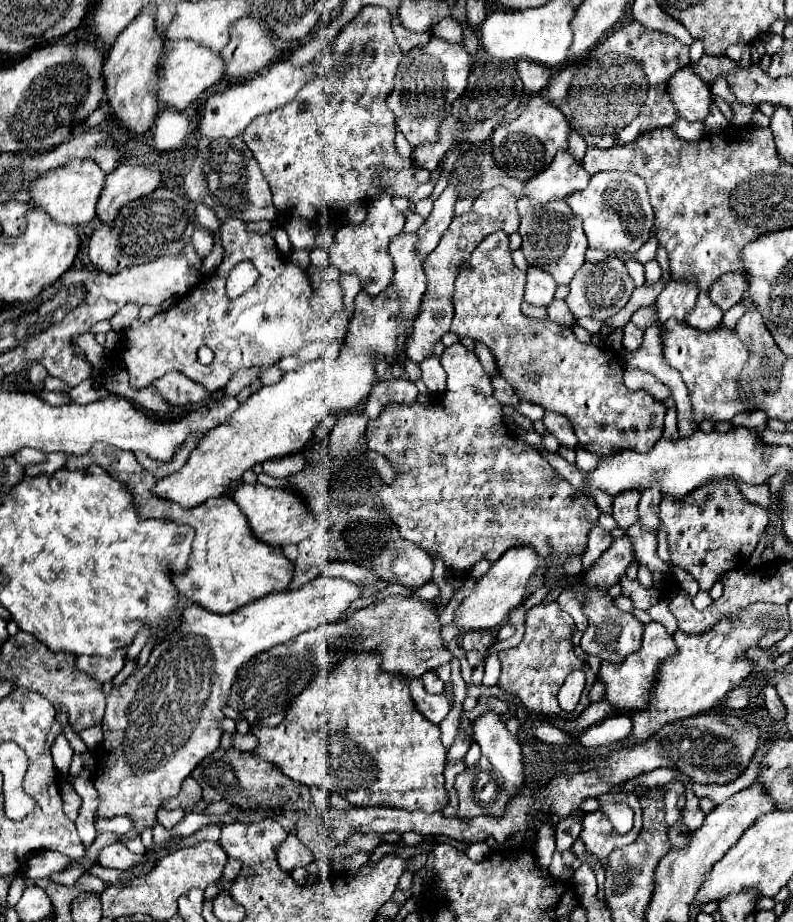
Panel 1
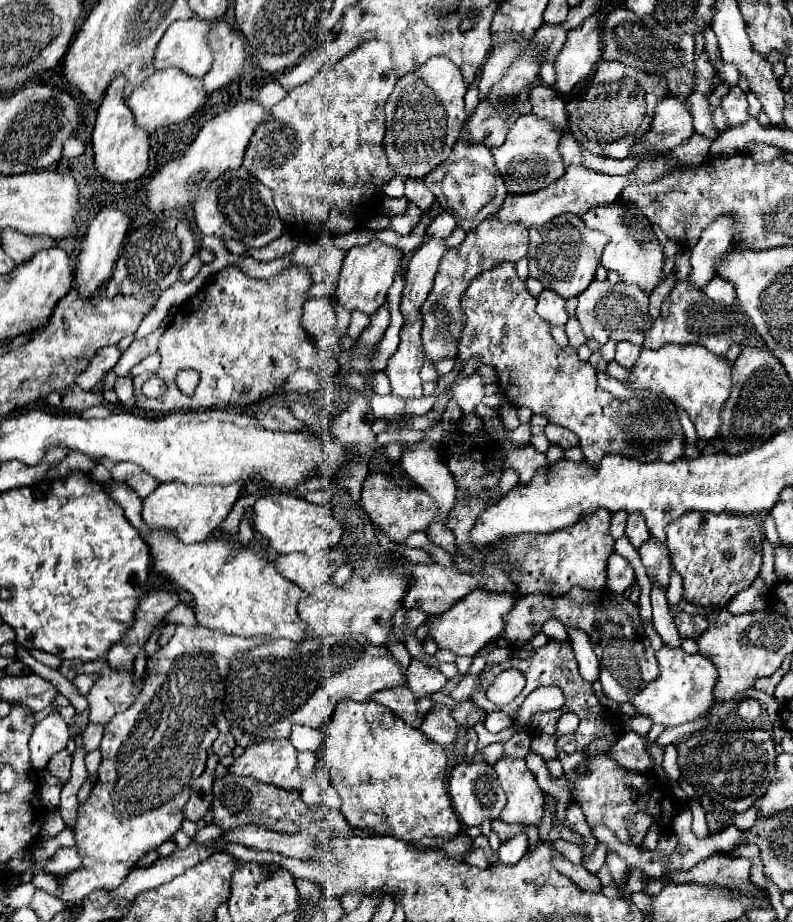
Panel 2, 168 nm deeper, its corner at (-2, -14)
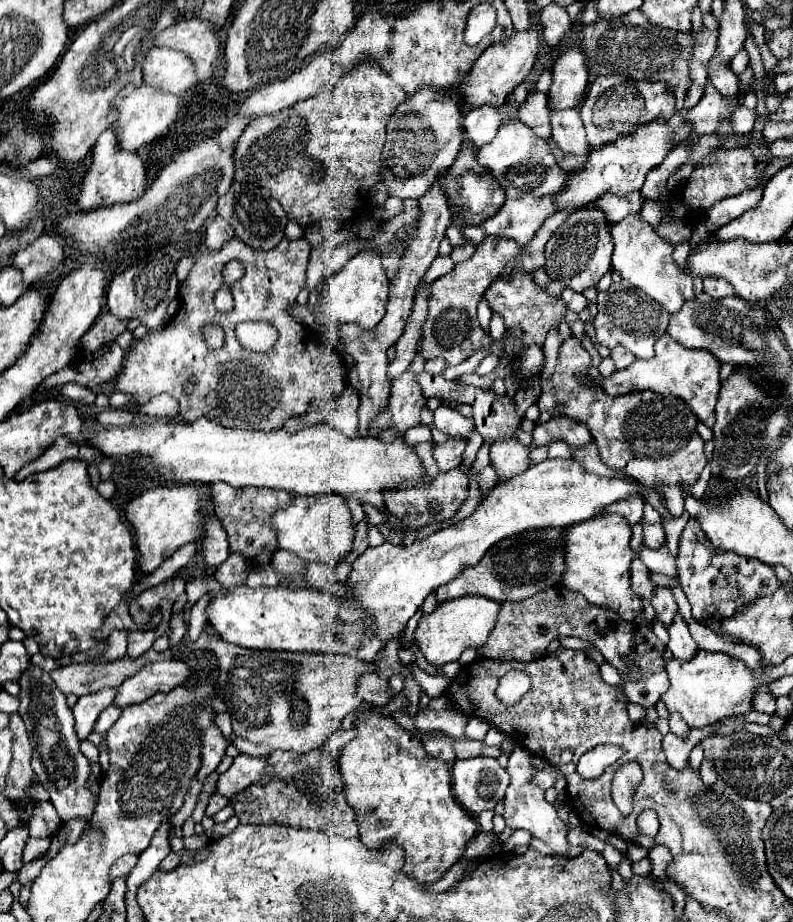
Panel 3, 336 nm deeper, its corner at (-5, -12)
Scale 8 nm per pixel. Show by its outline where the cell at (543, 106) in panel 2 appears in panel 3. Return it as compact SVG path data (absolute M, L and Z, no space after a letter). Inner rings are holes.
M551 109L551 129L551 139L561 151L571 155L589 151L579 109Z

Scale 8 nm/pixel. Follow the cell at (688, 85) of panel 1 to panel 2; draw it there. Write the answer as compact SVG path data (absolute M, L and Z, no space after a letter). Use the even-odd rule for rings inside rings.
M668 95L654 109L654 119L650 129L642 135L642 139L630 147L628 157L644 157L648 153L664 155L690 139L694 133L692 115L688 111L688 103Z

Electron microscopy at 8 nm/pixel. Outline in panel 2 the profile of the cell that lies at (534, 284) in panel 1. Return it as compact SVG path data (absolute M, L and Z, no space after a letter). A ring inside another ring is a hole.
M544 289L538 297L538 305L536 311L540 317L544 317L548 323L552 323L552 327L564 327L568 321L568 311L566 311L566 301L556 295L550 289Z

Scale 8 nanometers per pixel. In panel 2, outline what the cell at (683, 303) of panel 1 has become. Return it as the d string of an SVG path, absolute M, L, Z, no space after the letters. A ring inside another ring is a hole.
M720 215L710 227L706 227L698 239L698 243L692 247L692 283L696 283L696 287L704 287L704 283L708 283L708 279L712 279L712 275L716 273L714 265L716 259L720 259L720 255L724 255L732 243L734 243L734 227L732 227L732 217L730 215Z

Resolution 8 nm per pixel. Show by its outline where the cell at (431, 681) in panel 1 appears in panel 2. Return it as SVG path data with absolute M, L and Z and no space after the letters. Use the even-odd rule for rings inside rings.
M436 705L420 725L420 731L434 743L440 743L442 747L448 747L456 741L456 729L458 723L450 717L450 711L446 707Z

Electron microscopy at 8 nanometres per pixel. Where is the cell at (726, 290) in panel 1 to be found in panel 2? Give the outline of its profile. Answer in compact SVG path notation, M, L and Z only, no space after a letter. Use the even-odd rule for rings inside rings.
M714 275L714 277L702 287L702 291L704 291L712 301L716 301L716 303L720 303L720 305L732 305L734 299L736 299L736 291L734 291L732 283L728 283L726 279L722 279L722 277L718 277L718 275Z

